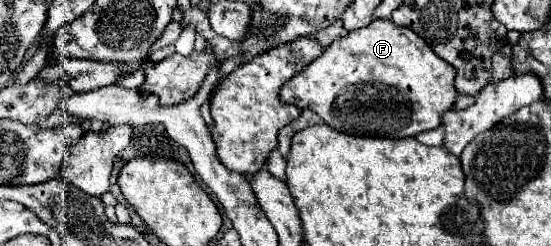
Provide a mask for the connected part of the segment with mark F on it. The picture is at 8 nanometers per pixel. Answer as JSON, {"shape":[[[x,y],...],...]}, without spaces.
{"shape":[[[373,19],[367,27],[361,27],[361,29],[355,29],[355,31],[349,31],[341,37],[337,37],[329,47],[325,47],[325,51],[311,63],[307,65],[301,73],[297,73],[293,79],[287,81],[287,85],[283,85],[281,89],[281,101],[283,103],[289,103],[289,105],[295,105],[299,109],[311,109],[315,111],[329,127],[333,127],[335,131],[341,131],[341,133],[349,133],[349,135],[365,135],[365,137],[391,137],[391,139],[397,139],[397,137],[415,137],[417,133],[421,131],[429,131],[429,129],[435,129],[441,125],[441,115],[445,111],[449,111],[455,103],[455,85],[453,85],[453,79],[455,79],[455,69],[451,65],[447,65],[441,57],[437,57],[433,53],[433,49],[419,37],[415,35],[409,27],[397,27],[391,19]]]}

